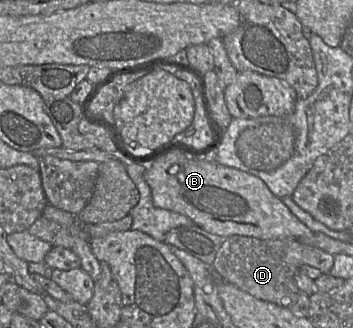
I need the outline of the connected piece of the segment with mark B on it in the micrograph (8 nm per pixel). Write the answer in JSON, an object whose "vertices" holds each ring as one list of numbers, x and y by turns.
{"vertices":[[171,151,146,166,144,179,151,189,155,207,183,214,196,226,215,235,224,237,240,235,263,240,284,238,298,240,311,237,314,233,291,213,283,201,275,196,260,178,217,162,208,162,204,158,184,151]]}

